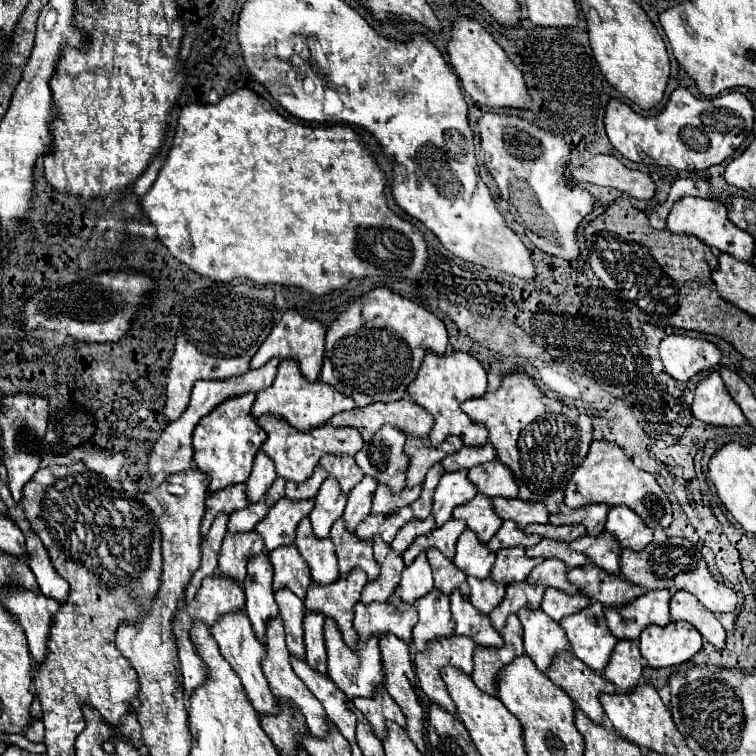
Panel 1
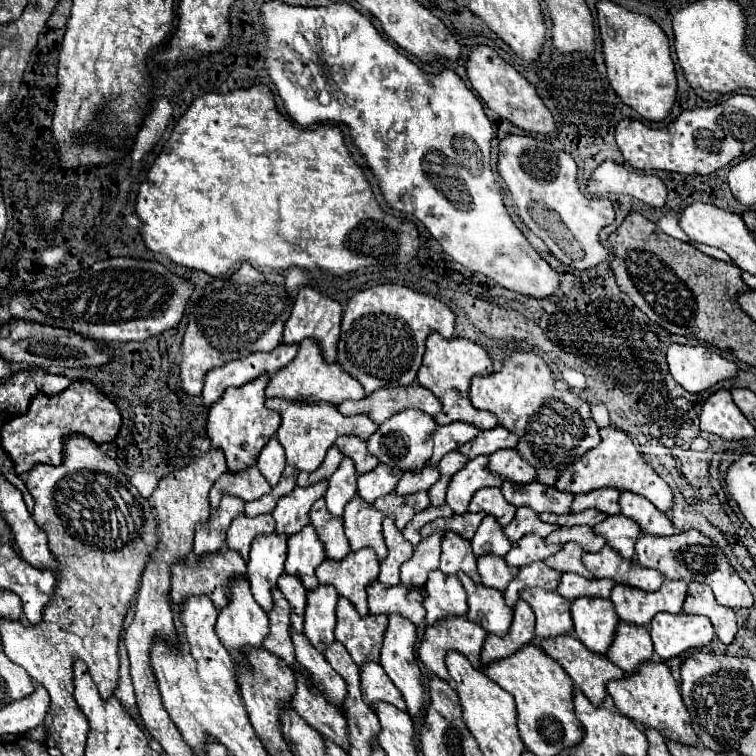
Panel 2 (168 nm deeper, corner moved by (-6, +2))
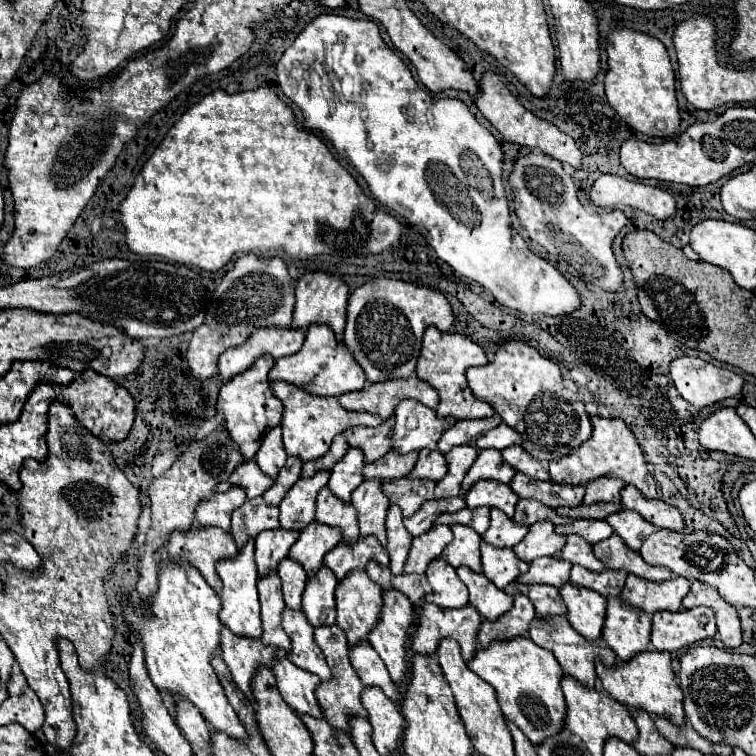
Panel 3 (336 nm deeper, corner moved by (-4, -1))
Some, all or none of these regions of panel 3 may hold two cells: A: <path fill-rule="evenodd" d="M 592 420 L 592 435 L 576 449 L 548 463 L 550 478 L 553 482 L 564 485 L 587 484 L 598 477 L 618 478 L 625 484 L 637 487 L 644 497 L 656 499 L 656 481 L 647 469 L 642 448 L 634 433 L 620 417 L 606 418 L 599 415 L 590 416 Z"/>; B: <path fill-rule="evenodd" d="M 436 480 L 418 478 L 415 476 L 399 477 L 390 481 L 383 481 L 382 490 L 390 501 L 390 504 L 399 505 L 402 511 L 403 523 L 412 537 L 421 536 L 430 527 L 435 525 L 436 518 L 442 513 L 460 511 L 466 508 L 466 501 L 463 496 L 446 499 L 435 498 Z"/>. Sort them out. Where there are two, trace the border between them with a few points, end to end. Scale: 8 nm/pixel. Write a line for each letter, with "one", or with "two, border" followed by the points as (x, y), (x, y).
A: one
B: two, border (434, 498), (426, 500), (412, 514), (405, 518)

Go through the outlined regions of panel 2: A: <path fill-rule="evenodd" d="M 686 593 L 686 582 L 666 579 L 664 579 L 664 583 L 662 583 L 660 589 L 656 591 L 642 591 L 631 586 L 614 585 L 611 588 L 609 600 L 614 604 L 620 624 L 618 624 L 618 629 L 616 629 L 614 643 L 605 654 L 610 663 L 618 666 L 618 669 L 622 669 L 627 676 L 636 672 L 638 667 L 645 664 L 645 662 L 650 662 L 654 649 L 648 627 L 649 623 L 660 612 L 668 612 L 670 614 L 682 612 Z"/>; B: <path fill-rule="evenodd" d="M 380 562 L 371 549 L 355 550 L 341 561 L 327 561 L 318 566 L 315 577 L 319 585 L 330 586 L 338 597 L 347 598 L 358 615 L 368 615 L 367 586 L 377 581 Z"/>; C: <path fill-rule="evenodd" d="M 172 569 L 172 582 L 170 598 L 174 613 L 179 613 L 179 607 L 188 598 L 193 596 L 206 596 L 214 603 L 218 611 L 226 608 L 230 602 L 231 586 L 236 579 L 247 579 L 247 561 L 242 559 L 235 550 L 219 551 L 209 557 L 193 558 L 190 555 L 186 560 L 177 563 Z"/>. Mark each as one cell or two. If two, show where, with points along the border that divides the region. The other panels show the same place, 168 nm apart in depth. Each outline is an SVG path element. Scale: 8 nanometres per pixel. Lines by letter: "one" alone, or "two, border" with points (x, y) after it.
A: two, border (620, 621), (634, 624), (647, 626)
B: one
C: one

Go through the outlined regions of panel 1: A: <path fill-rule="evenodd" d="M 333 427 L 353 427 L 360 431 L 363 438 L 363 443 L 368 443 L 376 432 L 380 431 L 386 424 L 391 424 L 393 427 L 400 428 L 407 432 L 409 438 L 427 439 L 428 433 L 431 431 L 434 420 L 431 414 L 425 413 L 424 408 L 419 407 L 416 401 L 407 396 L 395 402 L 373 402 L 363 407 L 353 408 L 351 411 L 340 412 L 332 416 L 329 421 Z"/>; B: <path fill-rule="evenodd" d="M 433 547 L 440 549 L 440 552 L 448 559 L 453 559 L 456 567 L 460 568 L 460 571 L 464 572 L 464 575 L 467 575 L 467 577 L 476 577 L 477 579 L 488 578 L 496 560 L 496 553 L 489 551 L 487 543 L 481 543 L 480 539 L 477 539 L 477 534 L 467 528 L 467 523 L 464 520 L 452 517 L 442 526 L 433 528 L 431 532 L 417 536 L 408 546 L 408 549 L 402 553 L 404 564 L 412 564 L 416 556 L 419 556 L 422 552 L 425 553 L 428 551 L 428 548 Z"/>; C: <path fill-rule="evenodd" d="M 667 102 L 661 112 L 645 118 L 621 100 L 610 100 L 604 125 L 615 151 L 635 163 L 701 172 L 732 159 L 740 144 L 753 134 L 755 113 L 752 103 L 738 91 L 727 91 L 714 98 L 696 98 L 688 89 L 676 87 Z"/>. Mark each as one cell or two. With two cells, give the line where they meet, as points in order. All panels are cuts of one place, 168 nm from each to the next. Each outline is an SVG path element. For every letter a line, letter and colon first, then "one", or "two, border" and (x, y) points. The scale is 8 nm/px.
A: one
B: two, border (466, 526), (457, 537), (453, 559)
C: one

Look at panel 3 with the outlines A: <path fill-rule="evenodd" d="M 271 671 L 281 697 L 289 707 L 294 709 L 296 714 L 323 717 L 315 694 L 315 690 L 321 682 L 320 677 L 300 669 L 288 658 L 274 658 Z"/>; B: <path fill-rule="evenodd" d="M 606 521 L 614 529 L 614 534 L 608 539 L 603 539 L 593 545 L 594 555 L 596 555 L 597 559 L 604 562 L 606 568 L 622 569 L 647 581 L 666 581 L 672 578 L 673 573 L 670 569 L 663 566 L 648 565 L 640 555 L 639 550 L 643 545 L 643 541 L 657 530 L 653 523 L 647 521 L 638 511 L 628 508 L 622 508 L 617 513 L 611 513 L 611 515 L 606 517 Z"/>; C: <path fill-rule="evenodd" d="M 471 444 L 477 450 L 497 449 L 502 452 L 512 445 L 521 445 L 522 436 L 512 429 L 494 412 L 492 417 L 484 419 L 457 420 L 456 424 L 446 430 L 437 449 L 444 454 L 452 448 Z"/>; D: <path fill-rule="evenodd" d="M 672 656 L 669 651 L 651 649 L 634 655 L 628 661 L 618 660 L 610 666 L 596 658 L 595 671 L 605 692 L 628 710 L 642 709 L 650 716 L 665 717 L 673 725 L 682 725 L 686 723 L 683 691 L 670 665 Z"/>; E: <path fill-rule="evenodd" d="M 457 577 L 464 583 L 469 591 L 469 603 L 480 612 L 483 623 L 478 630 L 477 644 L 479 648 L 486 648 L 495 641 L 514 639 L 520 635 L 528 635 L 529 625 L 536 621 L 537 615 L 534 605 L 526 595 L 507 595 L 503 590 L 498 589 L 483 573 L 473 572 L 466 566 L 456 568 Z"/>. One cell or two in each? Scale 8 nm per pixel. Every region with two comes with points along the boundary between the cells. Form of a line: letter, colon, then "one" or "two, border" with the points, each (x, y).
A: one
B: two, border (614, 532), (633, 550), (638, 552)
C: two, border (502, 422), (476, 436), (471, 443)
D: one
E: two, border (513, 596), (512, 605), (507, 611), (495, 620), (483, 620)

